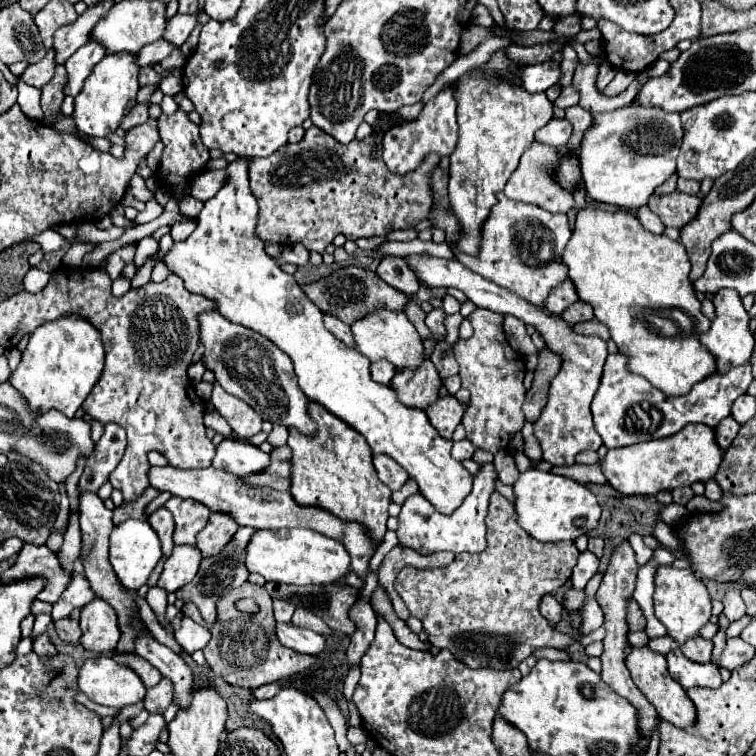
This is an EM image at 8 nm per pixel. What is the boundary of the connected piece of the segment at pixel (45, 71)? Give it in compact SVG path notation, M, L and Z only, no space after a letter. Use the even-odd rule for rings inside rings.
M50 49L42 61L30 65L30 67L22 73L22 79L24 79L28 85L44 87L44 85L50 81L50 77L54 77L54 69L56 69L54 49Z

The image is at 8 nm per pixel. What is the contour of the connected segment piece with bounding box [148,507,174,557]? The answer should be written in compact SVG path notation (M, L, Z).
M160 507L160 509L156 509L150 515L148 523L158 533L160 543L162 543L162 553L168 557L172 553L172 549L174 549L174 541L172 541L172 535L174 535L174 517L170 517L170 511Z

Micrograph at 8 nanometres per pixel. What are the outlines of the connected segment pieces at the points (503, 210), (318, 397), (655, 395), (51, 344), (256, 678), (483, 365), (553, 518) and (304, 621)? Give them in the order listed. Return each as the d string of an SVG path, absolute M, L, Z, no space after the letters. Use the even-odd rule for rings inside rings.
M498 193L498 205L494 205L484 225L480 253L476 257L458 253L456 259L498 287L510 289L530 305L544 309L550 289L568 277L566 265L562 265L562 253L570 237L572 229L564 213L550 213L538 205L510 201L504 193Z
M238 157L236 161L228 163L226 167L228 179L224 187L204 203L204 209L198 215L196 231L186 241L176 243L172 251L164 257L164 263L172 273L184 279L186 289L190 289L192 293L204 295L208 299L214 299L218 303L218 311L226 319L246 325L266 335L272 343L276 343L292 359L298 385L308 399L318 401L330 413L334 413L336 417L346 421L350 427L354 427L358 433L362 433L368 445L372 447L372 453L384 453L384 455L390 455L394 461L398 461L408 471L408 475L418 483L420 493L440 513L444 515L452 513L462 505L464 497L472 491L472 475L462 467L460 461L456 461L450 455L452 441L446 441L438 435L438 431L430 425L426 413L422 409L412 409L402 405L396 399L396 393L388 385L376 383L370 377L370 361L324 329L322 311L306 297L306 293L302 293L302 287L298 285L298 281L292 275L284 273L274 263L274 259L266 255L264 243L254 233L258 203L256 203L256 197L250 193L250 183L248 183L250 161L252 159L248 157Z
M614 353L608 355L606 359L604 375L592 401L594 425L608 449L668 437L678 433L686 423L704 423L716 427L726 415L730 415L734 399L746 393L752 379L754 377L750 365L742 365L730 369L724 375L714 373L706 377L704 381L696 383L692 391L684 397L666 397L662 391L652 387L650 381L646 381L644 377L626 371L626 355L622 357L622 353Z
M62 317L40 325L22 353L18 369L10 375L10 383L26 397L32 409L58 409L66 417L74 417L100 373L104 369L104 345L98 329L86 317Z
M246 581L242 587L230 591L228 595L224 595L218 601L218 623L216 625L206 625L198 607L192 605L192 603L186 603L182 607L182 613L192 617L196 623L204 625L212 633L212 639L208 641L208 645L204 649L206 663L212 667L212 671L216 675L224 677L230 685L256 689L260 685L274 683L274 681L280 681L280 679L288 679L296 673L304 673L318 663L318 657L314 657L314 655L294 653L292 649L286 649L284 645L280 645L278 637L274 637L276 619L274 619L274 609L272 609L272 597L268 595L268 591L264 587L258 587L250 581ZM244 597L252 597L258 603L260 611L258 613L238 611L234 607L234 601L244 599Z
M476 309L470 315L470 323L474 327L474 335L454 345L454 357L460 365L458 375L462 379L462 387L472 393L470 405L462 417L462 425L466 427L466 437L474 447L496 453L500 447L506 447L508 435L520 431L524 425L524 359L508 349L502 329L502 315L490 313L488 309Z
M528 469L520 473L512 489L516 497L516 521L528 535L536 537L538 541L574 541L576 537L592 531L598 525L600 505L596 501L596 495L590 493L586 485L574 479L538 469Z
M298 609L298 611L294 613L292 623L298 625L298 627L308 627L308 629L312 629L312 631L318 631L318 633L322 633L322 635L328 635L328 633L332 635L332 633L334 633L320 617L316 617L314 613L304 611L304 609Z

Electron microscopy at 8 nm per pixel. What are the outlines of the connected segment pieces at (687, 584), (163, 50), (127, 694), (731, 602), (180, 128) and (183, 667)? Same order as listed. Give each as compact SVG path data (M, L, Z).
M672 565L660 567L656 573L656 591L654 591L654 613L668 629L668 635L676 643L684 643L692 637L698 637L702 627L710 623L712 601L706 585L690 573L690 569L676 569Z
M158 39L158 41L150 43L150 45L146 45L146 47L138 53L138 65L144 67L144 65L158 63L158 61L166 59L168 55L172 55L176 49L180 49L180 47L170 45L166 39Z
M108 655L86 659L78 673L78 691L106 707L124 707L144 699L146 687L126 665L118 665Z
M730 587L728 593L724 595L724 615L728 617L728 621L738 621L740 617L744 617L746 613L746 605L740 597L740 589L738 587Z
M178 109L172 117L168 115L160 115L158 117L158 129L160 129L160 139L164 143L164 153L162 153L162 161L160 161L160 169L168 171L168 179L166 183L170 187L174 185L182 185L182 183L190 183L194 173L198 169L204 167L204 163L210 159L208 149L202 145L200 135L198 135L198 125L194 125L186 113L182 109Z
M150 631L146 633L146 637L138 637L136 653L150 661L164 677L174 683L174 699L180 703L180 707L188 707L194 675L190 667L182 661L182 657L162 645Z

